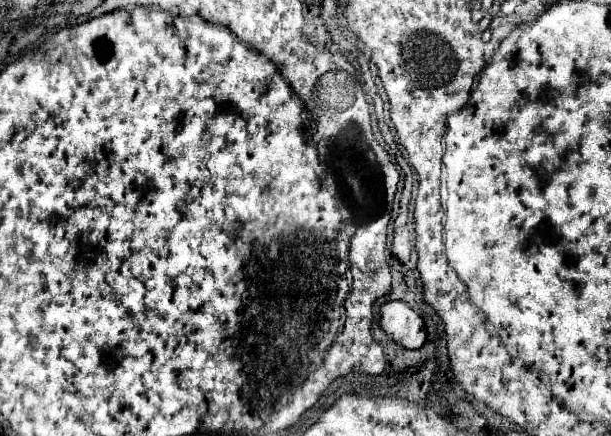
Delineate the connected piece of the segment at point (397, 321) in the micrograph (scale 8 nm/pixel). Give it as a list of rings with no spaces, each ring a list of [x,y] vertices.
[[[388,301],[382,307],[382,329],[406,349],[420,349],[426,341],[424,321],[402,301]]]

